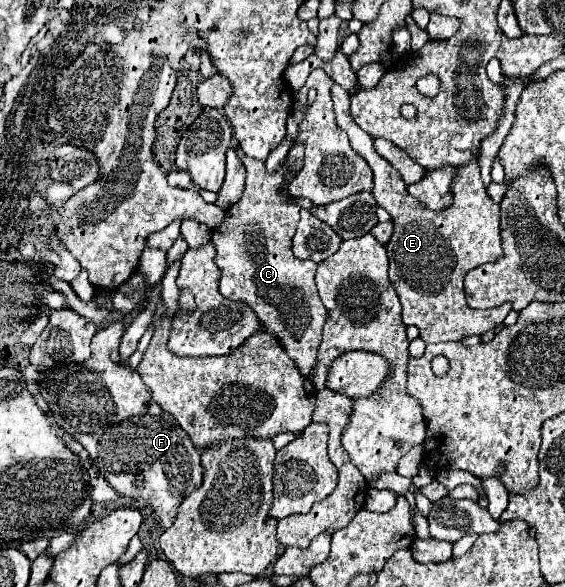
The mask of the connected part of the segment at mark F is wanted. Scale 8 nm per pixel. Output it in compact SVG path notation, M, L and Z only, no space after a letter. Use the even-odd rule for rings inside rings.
M122 322L110 324L93 337L88 360L58 364L46 370L36 368L38 378L26 378L26 384L34 386L34 396L40 398L44 412L48 412L54 418L54 422L70 436L74 434L74 438L84 446L94 466L112 484L112 488L124 496L142 496L144 502L154 510L152 518L157 520L158 514L160 526L166 530L172 526L182 500L202 484L202 466L198 460L200 452L194 450L192 440L182 432L182 428L178 428L176 420L152 400L152 394L148 386L142 382L140 374L124 364L110 360L110 352L118 350L122 334Z

